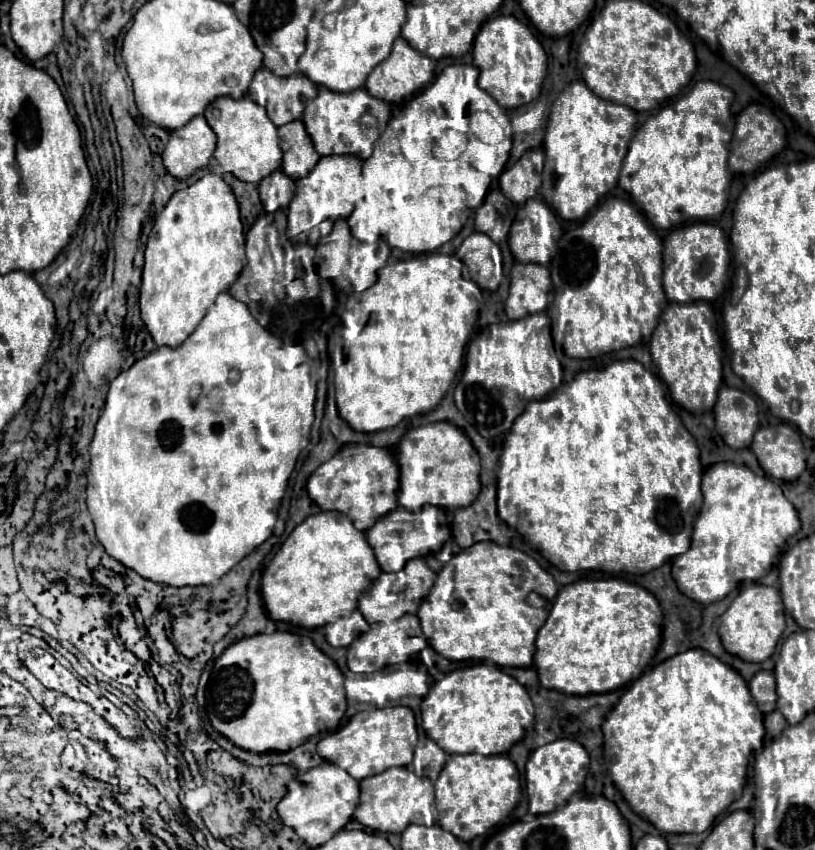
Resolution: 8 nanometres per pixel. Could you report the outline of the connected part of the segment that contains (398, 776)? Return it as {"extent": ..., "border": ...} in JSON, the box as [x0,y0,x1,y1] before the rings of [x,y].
{"extent":[355,768,438,834],"border":[[[389,768],[381,774],[363,778],[359,782],[361,786],[361,802],[355,808],[355,820],[363,826],[377,830],[377,832],[393,832],[401,834],[411,824],[424,824],[432,826],[435,824],[438,813],[433,807],[435,794],[433,784],[427,778],[415,776],[409,768]]]}

